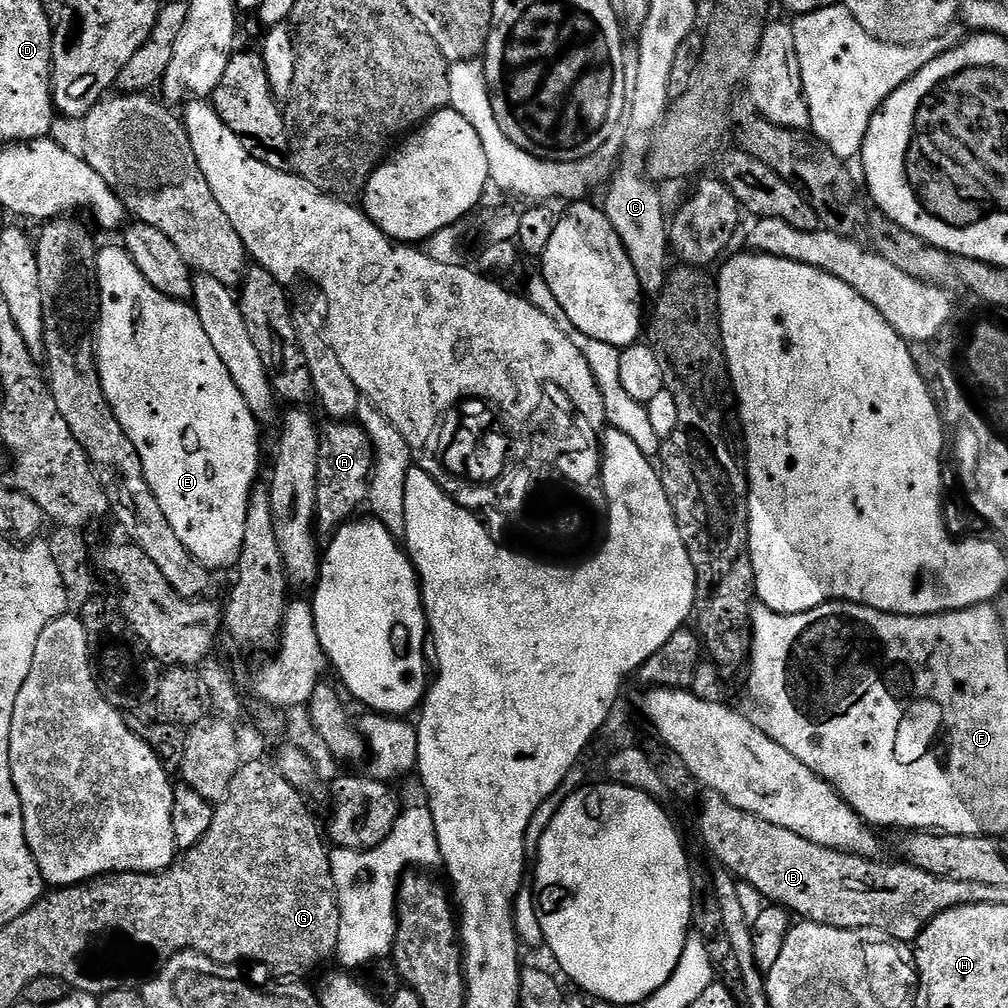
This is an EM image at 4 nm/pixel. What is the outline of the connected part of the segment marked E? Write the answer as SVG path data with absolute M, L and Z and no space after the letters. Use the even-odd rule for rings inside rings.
M122 246L116 248L101 247L96 253L96 273L100 283L100 318L96 335L96 365L100 371L102 390L118 418L122 422L122 430L134 442L134 450L142 458L142 470L146 474L146 482L150 482L150 490L154 490L154 498L158 498L158 506L162 506L162 514L174 526L174 534L182 538L182 546L198 558L209 570L216 568L231 569L240 560L242 550L242 534L246 534L246 510L252 497L253 488L257 487L256 475L260 472L260 428L256 415L246 404L246 398L242 398L242 390L234 384L234 378L230 376L230 370L226 370L222 358L218 358L214 345L210 343L210 334L202 330L202 322L198 322L198 314L191 303L183 300L172 300L166 294L154 290L146 278L142 278L142 270L134 266L128 251Z

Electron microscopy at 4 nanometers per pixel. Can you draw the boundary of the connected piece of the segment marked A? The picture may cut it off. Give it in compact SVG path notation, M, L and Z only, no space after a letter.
M338 420L325 425L318 450L316 526L321 533L332 534L340 525L349 523L360 507L363 509L367 505L368 483L372 480L372 469L376 467L376 455L370 438L359 423Z

